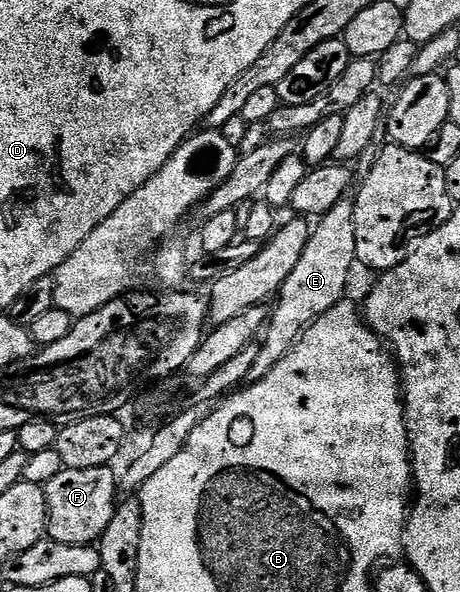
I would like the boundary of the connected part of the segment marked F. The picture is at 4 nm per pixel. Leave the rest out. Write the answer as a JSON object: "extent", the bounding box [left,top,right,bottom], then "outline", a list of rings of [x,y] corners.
{"extent":[46,465,120,545],"outline":[[[110,465],[83,469],[64,467],[60,475],[56,475],[56,479],[46,484],[46,532],[49,540],[73,545],[94,545],[100,540],[108,523],[112,523],[112,519],[118,513],[120,504],[120,477],[112,470]]]}

